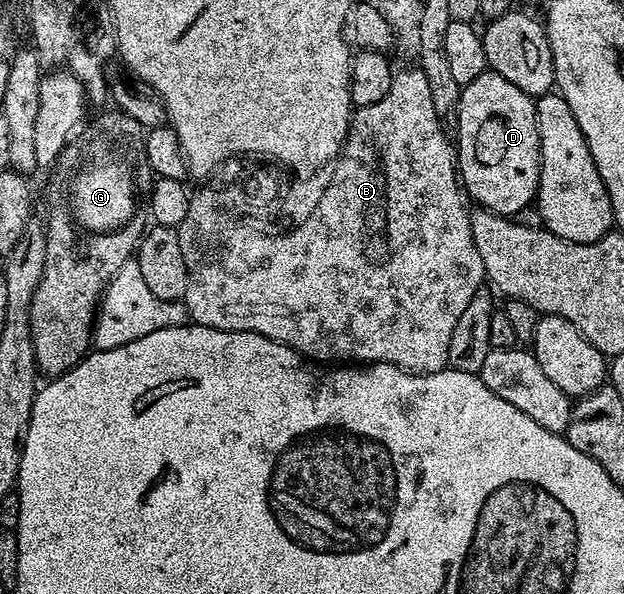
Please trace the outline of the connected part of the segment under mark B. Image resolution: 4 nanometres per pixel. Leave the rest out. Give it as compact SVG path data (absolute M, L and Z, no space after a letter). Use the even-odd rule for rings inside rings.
M419 67L403 69L400 73L398 70L392 76L389 95L385 95L385 99L354 110L347 142L343 144L344 159L339 165L340 174L331 185L330 192L323 197L317 219L307 221L303 228L280 235L259 233L251 237L243 229L227 229L227 225L223 225L223 221L211 213L211 197L191 193L189 215L185 215L183 222L177 226L181 255L185 255L185 267L189 275L182 299L187 307L188 318L197 325L230 333L256 333L280 341L282 345L295 349L315 363L389 363L406 373L436 373L448 368L447 356L449 341L453 339L453 327L457 327L461 311L469 307L469 299L473 299L473 295L484 288L485 274L481 255L477 255L477 243L473 243L471 215L468 206L463 206L465 193L457 172L457 149L443 128L444 122L433 107L432 92L429 91L428 80L422 70Z

